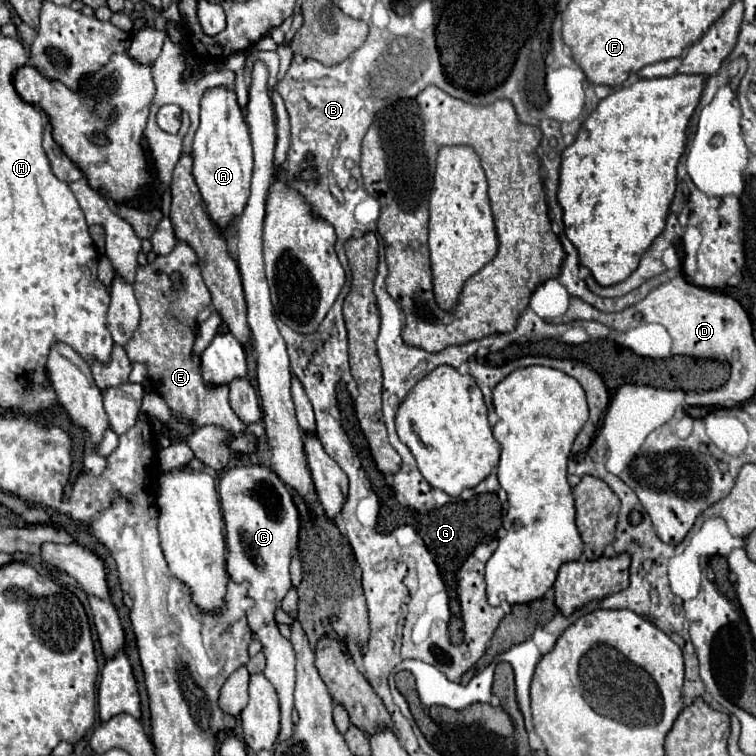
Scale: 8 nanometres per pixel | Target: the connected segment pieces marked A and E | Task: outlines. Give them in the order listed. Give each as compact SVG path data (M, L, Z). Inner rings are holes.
M219 85L211 87L201 97L201 123L193 139L193 175L205 209L217 225L225 227L235 215L241 215L249 197L249 183L253 171L253 151L245 115L237 103L233 89Z
M179 241L169 255L155 257L153 263L147 263L143 267L139 265L133 287L141 307L141 323L135 329L129 343L125 345L125 351L131 363L147 365L149 381L153 389L167 401L167 405L175 413L181 413L193 419L193 425L189 427L177 421L171 421L171 427L175 427L179 435L185 437L195 427L221 425L231 433L229 445L233 451L239 451L239 453L253 451L257 445L257 439L245 431L245 423L239 421L239 417L235 417L233 409L229 407L229 401L227 401L229 387L207 385L201 377L201 361L193 351L193 345L197 339L197 327L199 327L197 315L211 305L211 293L203 283L195 251L187 243ZM157 269L161 271L161 275L155 273ZM171 273L181 275L181 289L173 285Z

